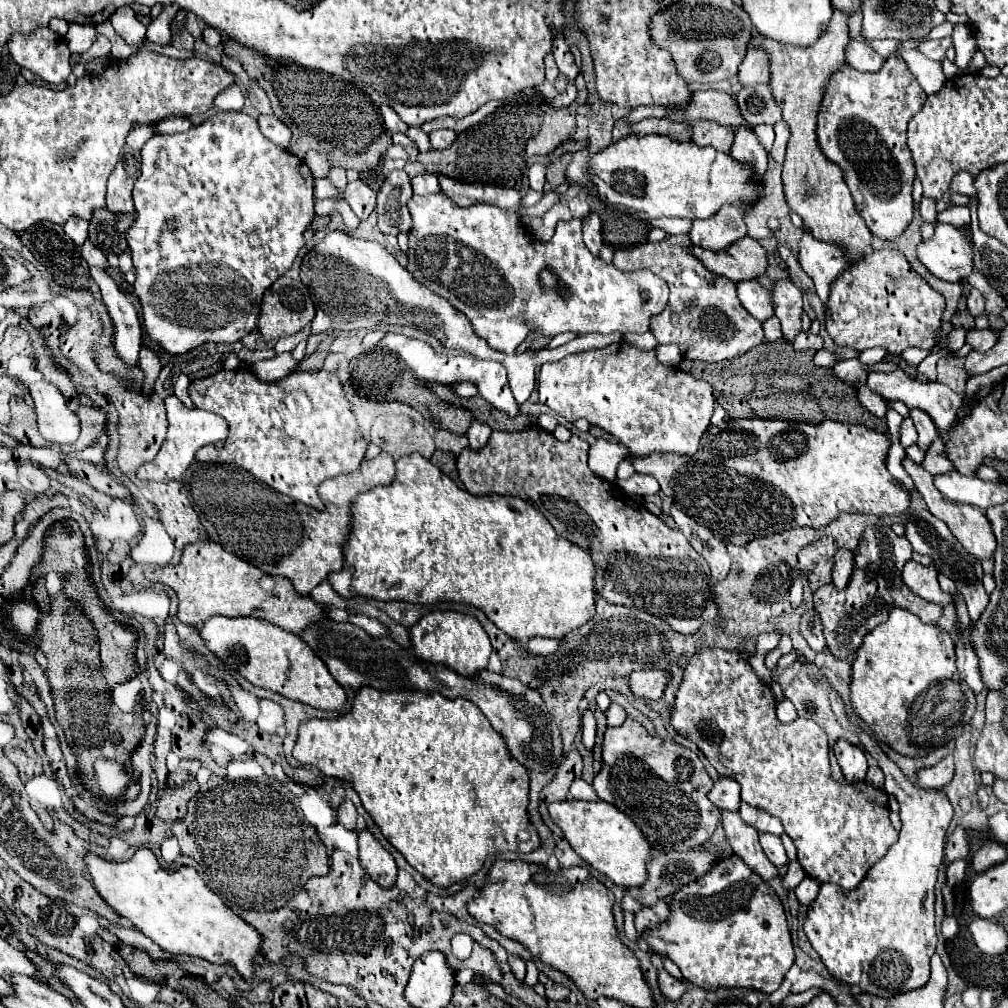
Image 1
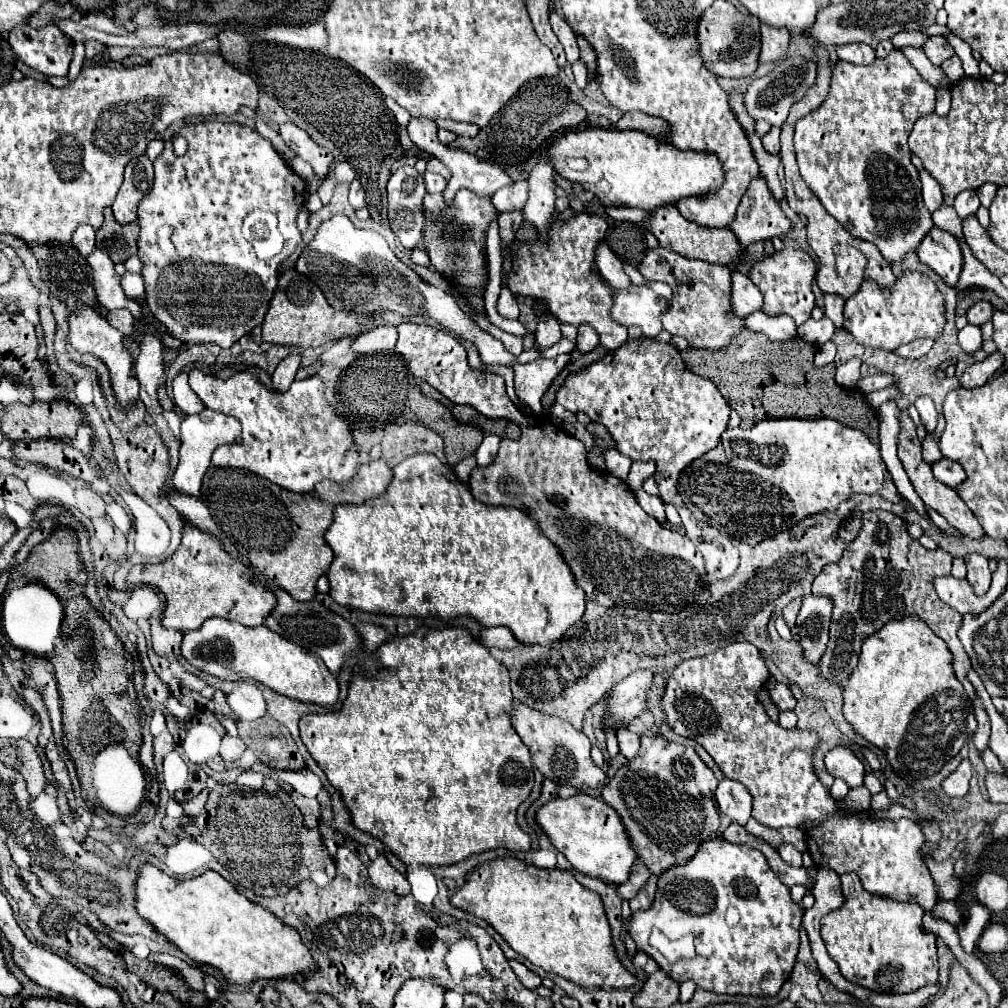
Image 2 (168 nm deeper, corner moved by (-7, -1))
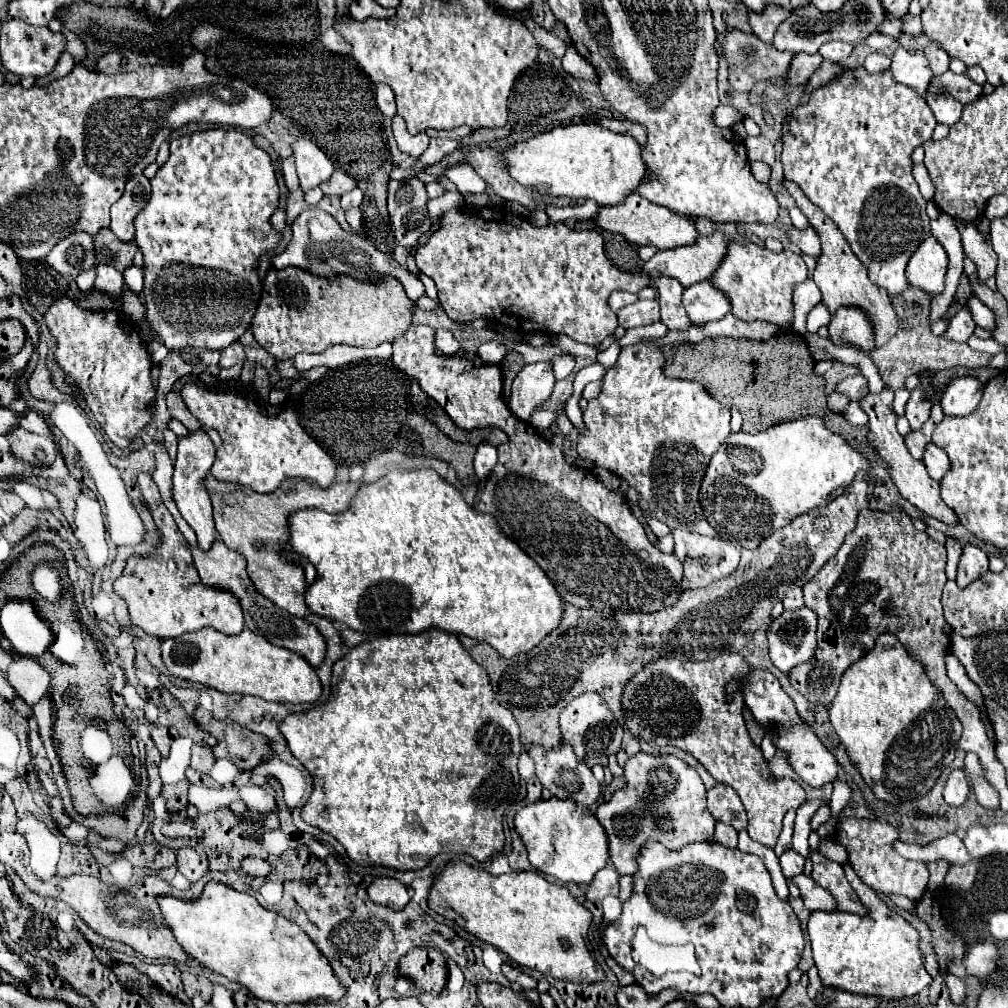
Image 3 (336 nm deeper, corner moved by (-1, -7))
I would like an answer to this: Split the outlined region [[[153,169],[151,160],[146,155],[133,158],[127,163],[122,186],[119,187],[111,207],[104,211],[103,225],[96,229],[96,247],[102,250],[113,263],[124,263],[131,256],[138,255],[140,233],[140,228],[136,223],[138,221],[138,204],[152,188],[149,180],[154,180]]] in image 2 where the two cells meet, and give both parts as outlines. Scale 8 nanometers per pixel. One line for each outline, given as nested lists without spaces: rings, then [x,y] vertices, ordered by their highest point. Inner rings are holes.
[[[146,155],[133,158],[124,170],[124,180],[114,198],[111,209],[119,224],[131,224],[138,221],[138,204],[150,191],[153,179],[151,160]]]
[[[110,207],[104,211],[103,225],[96,229],[96,247],[113,263],[125,262],[138,255],[140,228],[137,223],[119,224]]]

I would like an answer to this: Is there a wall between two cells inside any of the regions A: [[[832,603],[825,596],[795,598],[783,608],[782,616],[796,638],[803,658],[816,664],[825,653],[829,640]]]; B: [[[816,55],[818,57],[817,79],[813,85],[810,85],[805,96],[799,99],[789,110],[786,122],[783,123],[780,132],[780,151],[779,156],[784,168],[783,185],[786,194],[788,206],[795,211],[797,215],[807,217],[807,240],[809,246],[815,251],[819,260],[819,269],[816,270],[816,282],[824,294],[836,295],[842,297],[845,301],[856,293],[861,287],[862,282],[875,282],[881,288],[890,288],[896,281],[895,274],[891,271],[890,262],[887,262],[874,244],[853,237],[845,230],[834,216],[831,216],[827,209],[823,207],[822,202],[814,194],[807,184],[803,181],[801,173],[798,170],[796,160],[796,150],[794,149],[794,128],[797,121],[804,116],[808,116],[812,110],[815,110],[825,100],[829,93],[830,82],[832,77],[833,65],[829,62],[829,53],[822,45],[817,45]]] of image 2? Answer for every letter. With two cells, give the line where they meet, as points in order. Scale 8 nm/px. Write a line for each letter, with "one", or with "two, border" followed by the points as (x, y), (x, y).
A: two, border (802, 598), (793, 626), (796, 638)
B: one

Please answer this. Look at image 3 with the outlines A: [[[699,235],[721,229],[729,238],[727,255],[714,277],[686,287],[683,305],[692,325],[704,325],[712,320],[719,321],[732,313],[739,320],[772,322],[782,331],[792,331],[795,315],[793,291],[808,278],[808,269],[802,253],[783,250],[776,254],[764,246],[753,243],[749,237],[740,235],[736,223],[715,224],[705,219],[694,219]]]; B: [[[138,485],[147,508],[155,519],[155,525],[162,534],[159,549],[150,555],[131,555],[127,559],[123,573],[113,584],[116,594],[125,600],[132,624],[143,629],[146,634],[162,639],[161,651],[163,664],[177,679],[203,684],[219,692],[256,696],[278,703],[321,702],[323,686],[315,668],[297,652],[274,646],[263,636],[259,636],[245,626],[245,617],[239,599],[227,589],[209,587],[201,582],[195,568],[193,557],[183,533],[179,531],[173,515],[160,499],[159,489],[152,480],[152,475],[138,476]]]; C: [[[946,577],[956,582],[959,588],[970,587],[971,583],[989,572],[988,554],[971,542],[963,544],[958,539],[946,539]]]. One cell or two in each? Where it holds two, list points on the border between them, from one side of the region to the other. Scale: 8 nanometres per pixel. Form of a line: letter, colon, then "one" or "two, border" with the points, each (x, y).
A: two, border (709, 280), (729, 298), (731, 312)
B: two, border (245, 626), (236, 634), (226, 634), (214, 627), (206, 626), (162, 640)
C: two, border (963, 544), (958, 563), (954, 581)

